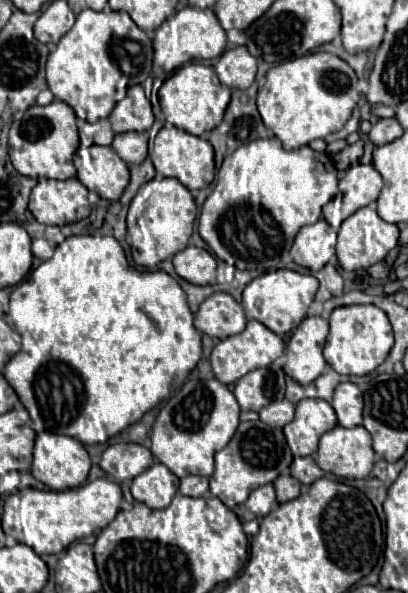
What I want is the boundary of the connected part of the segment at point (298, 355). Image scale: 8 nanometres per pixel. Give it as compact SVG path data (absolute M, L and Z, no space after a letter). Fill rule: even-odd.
M306 317L292 333L286 347L284 371L300 385L318 379L326 369L322 345L328 335L328 321L322 317Z

